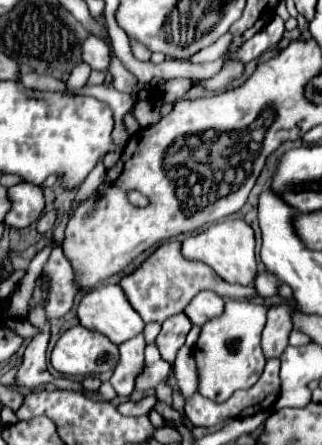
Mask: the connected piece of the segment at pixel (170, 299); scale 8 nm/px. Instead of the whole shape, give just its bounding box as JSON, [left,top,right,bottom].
[118,240,256,322]

